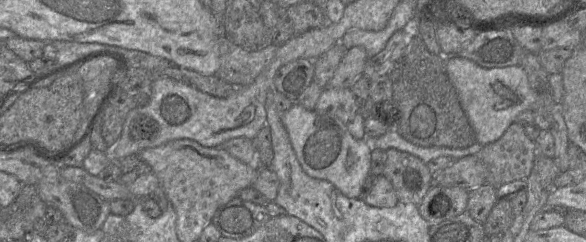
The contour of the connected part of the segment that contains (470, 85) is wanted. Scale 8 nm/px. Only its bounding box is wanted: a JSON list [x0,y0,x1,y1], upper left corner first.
[445,55,570,172]

